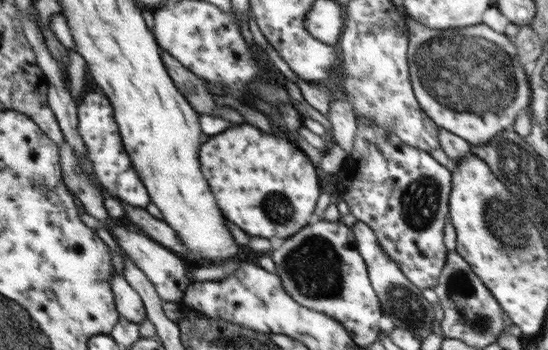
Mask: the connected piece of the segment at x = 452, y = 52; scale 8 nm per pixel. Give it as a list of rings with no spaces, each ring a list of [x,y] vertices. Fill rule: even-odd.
[[[406,16],[406,24],[409,36],[409,77],[412,88],[421,109],[439,128],[461,136],[469,144],[483,146],[498,133],[511,128],[517,116],[530,105],[532,101],[530,85],[518,60],[517,48],[511,37],[498,33],[487,25],[439,31],[421,25],[409,16]]]

